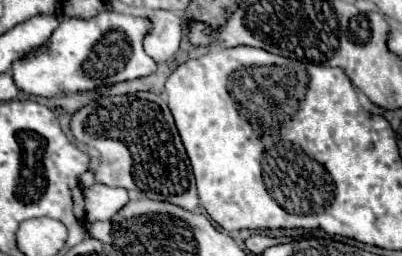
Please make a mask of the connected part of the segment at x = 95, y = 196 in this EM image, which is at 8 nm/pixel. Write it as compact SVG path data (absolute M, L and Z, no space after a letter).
M94 184L84 192L84 198L86 198L86 220L96 222L112 218L128 202L128 192L124 188Z

